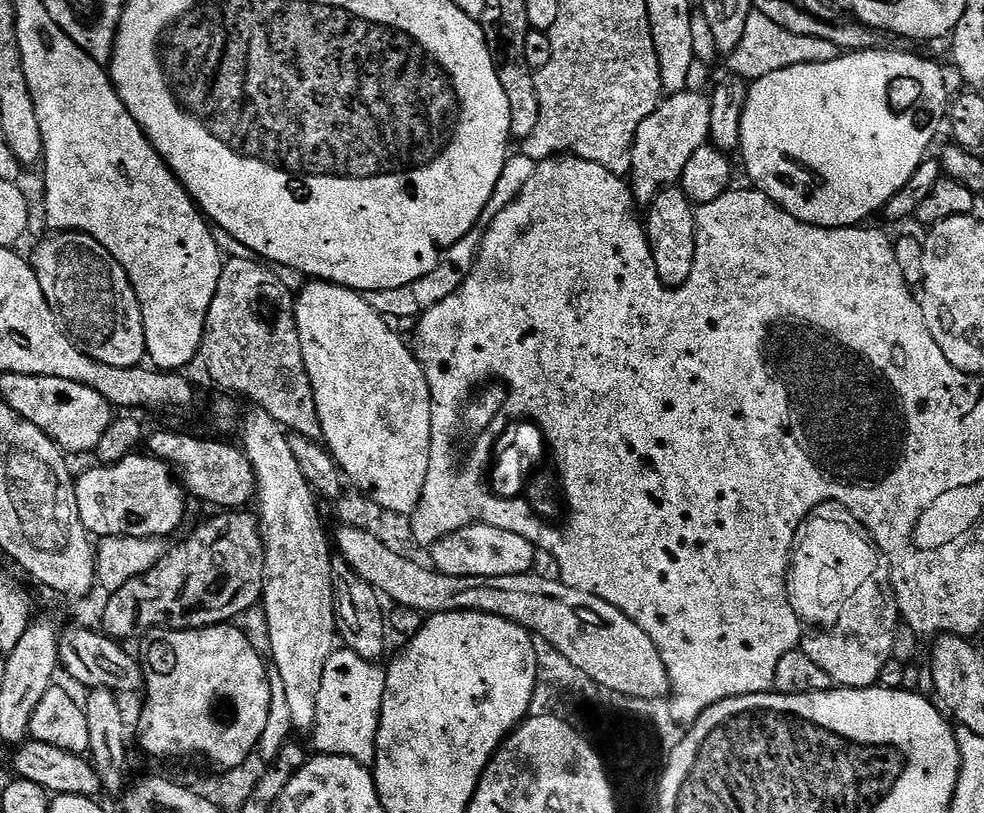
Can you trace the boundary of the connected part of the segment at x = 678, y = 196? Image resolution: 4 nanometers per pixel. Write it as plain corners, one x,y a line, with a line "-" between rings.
669,186
658,193
647,207
645,232
651,247
651,256
659,280
665,287
678,288
685,284
693,270
694,250
696,249
695,207
687,194
678,186

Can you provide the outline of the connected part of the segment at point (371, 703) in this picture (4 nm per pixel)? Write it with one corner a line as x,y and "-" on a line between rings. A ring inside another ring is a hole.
348,647
333,652
322,670
322,682
316,703
316,727
310,739
321,756
345,756
368,766
376,759
376,739
384,705
386,671
380,664
367,660

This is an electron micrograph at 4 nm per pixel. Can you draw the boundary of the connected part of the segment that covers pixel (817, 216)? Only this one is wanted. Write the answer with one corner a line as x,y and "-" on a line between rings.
883,47
870,48
867,52
850,52
840,55
830,62
803,64
802,66
786,66
782,70
774,70
762,78
751,81
748,85
748,97
742,114
742,130
740,131
739,155
744,155
744,168
748,171
751,187
757,192
766,194
779,208
785,208
794,218
803,224
819,228
851,228
865,223
867,216
883,209
910,182
910,178
918,170
918,166
929,155
928,147
936,140
936,131
940,123
945,123
950,112
950,95
944,85
944,72
932,60
924,56
915,56
912,52
884,52

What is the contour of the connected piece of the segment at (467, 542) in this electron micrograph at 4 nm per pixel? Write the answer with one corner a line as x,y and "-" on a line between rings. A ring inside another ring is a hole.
474,523
442,538
437,544
431,545
431,567
442,574
455,576
485,576
498,578
510,574
531,573
532,563
538,557
538,549
522,534
510,534
510,530
498,530
498,526

